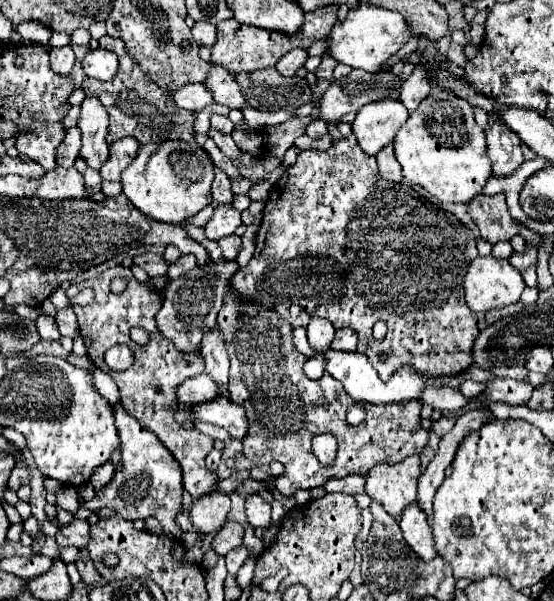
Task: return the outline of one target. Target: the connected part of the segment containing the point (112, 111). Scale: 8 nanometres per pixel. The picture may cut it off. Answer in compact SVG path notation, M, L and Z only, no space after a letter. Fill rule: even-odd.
M104 36L104 38L100 38L100 48L106 48L106 50L118 54L118 62L120 62L118 74L110 82L86 78L82 82L82 90L84 90L86 98L98 98L108 112L110 126L108 126L106 142L112 144L124 136L132 136L140 144L148 144L148 142L160 144L164 140L194 142L194 128L192 128L194 114L188 110L180 110L178 106L172 106L172 96L142 72L142 68L128 54L124 42L120 42L112 36Z

